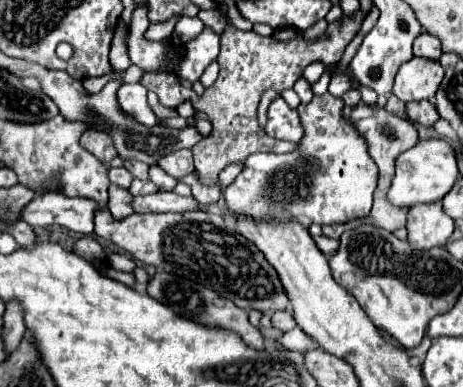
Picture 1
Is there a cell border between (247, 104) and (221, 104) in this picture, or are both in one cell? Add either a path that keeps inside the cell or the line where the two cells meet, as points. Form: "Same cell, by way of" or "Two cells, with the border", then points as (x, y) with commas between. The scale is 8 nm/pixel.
Same cell, by way of (233, 99)

